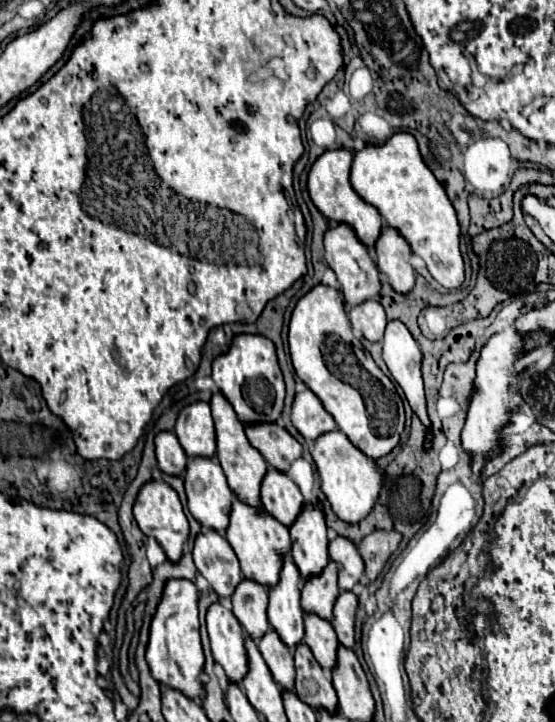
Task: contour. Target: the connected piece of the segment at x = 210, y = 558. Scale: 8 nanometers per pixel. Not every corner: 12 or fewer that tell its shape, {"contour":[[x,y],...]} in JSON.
{"contour":[[203,530],[193,546],[201,576],[219,598],[243,580],[223,534]]}

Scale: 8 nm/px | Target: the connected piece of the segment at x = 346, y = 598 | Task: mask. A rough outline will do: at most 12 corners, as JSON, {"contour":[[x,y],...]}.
{"contour":[[341,592],[335,602],[339,642],[355,646],[357,596]]}

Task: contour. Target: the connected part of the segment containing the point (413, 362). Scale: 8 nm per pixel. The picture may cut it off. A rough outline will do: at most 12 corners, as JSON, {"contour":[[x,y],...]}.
{"contour":[[389,320],[383,360],[425,426],[421,350],[407,326]]}

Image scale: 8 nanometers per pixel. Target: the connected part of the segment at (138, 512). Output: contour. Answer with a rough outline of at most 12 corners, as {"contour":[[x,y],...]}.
{"contour":[[147,482],[135,520],[177,564],[189,522],[177,492]]}

